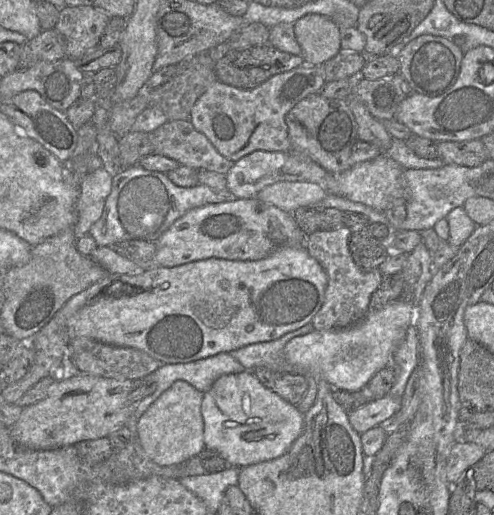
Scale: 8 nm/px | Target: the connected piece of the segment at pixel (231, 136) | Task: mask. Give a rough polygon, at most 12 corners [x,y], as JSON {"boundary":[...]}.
{"boundary":[[306,63],[250,90],[216,80],[190,122],[234,163],[289,152],[286,115],[320,93]]}

